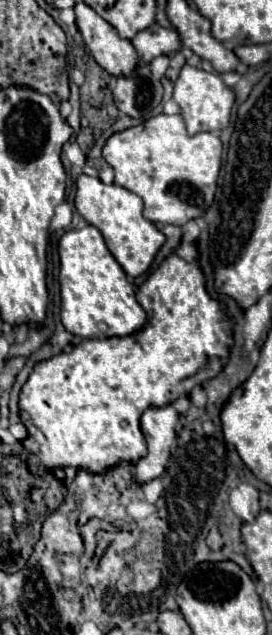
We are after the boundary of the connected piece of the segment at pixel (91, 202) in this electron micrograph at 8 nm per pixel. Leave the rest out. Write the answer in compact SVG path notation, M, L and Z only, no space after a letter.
M79 175L75 207L87 223L95 225L101 231L113 257L117 259L117 263L125 269L125 273L129 277L143 275L151 267L155 255L159 253L159 249L165 243L165 235L151 221L147 221L143 217L141 197L137 197L135 193L131 193L119 185L105 185L101 179L95 179L89 175Z

